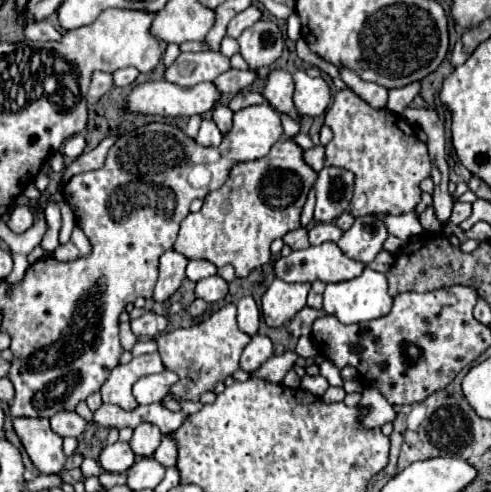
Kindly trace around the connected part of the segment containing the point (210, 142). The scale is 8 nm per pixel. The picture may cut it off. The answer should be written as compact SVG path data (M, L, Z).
M203 118L201 128L199 128L199 134L197 134L195 140L201 146L219 146L221 140L223 140L223 134L219 132L217 124L211 118Z

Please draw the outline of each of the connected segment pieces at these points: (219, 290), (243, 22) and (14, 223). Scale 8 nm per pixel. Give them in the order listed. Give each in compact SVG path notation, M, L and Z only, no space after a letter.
M221 276L203 278L197 282L197 288L195 288L195 296L205 302L223 300L227 296L227 292L229 292L229 284Z
M249 6L247 10L239 12L239 14L229 22L229 26L227 26L227 36L231 36L231 38L239 38L241 32L243 32L245 28L253 26L259 18L261 18L261 10L255 8L255 6Z
M19 206L19 208L15 208L15 210L11 212L11 218L9 218L7 226L9 226L15 234L23 234L23 232L27 232L27 230L33 226L33 222L35 222L35 218L33 218L31 210L29 210L27 206Z

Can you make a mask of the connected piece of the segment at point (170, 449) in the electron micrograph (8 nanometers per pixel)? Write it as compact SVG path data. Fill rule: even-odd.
M165 436L163 442L161 442L161 446L155 450L153 458L155 458L161 466L165 466L165 468L175 466L175 462L177 462L177 448L175 448L175 442Z

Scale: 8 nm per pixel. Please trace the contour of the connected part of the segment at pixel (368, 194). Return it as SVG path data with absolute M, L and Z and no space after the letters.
M339 90L335 94L335 100L331 108L325 112L325 124L333 130L333 140L325 146L325 164L327 166L339 166L347 168L355 174L355 196L349 204L349 212L353 216L365 216L365 214L405 214L413 210L421 198L421 180L431 174L431 160L427 154L427 144L423 144L415 132L413 126L403 120L403 116L389 112L387 108L375 110L367 102L363 102L357 94L351 90Z

